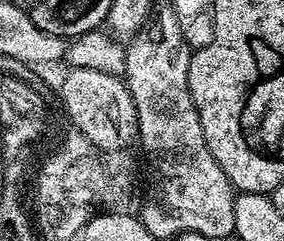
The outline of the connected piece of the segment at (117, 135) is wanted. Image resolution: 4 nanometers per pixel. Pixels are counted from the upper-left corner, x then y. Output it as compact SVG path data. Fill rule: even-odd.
M71 68L63 78L64 89L58 94L71 126L95 139L100 149L108 152L124 146L137 134L137 115L134 99L125 80L117 75L96 69Z

